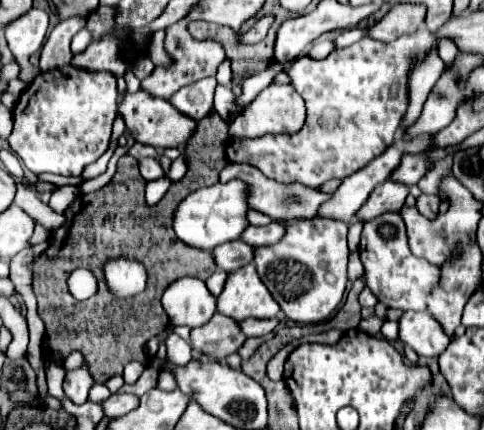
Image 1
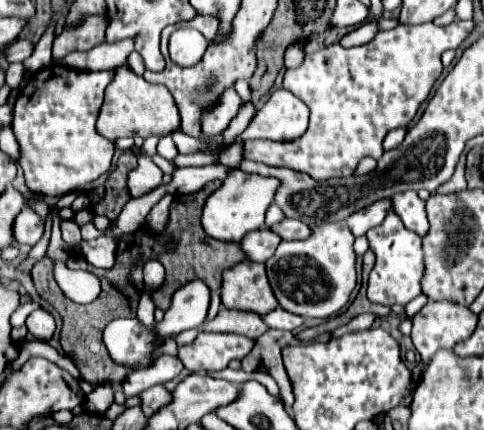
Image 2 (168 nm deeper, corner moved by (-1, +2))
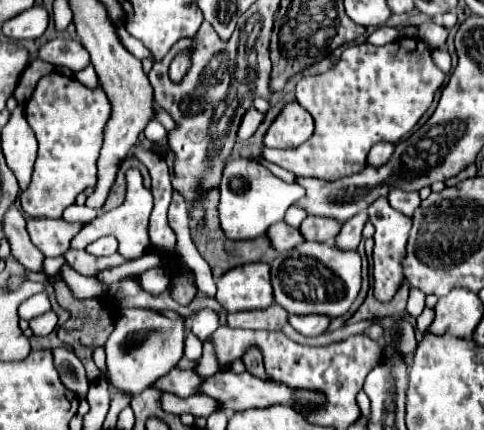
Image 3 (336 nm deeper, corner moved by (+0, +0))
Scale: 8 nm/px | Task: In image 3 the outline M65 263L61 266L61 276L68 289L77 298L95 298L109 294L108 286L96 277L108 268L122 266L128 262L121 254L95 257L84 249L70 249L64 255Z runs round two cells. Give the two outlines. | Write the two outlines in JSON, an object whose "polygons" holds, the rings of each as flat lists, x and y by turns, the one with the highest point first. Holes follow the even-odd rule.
{"polygons":[[[70,249,64,255,65,261,78,274,95,278,99,273,108,268,122,266,128,262,121,254,113,254,112,256,95,257,88,254,84,249]],[[65,261,61,266,61,276,63,281,67,283,68,289,73,291,77,298,95,298,96,296,103,296,109,294,108,286,100,282,97,277,88,278,75,272]]]}

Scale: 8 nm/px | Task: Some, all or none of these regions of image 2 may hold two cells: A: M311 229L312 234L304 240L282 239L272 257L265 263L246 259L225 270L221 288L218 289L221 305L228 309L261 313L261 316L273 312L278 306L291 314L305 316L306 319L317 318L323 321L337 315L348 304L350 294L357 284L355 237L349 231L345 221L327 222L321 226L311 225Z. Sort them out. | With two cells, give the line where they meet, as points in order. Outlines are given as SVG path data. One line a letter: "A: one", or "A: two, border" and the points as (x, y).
A: two, border (265, 263), (266, 277), (278, 305)

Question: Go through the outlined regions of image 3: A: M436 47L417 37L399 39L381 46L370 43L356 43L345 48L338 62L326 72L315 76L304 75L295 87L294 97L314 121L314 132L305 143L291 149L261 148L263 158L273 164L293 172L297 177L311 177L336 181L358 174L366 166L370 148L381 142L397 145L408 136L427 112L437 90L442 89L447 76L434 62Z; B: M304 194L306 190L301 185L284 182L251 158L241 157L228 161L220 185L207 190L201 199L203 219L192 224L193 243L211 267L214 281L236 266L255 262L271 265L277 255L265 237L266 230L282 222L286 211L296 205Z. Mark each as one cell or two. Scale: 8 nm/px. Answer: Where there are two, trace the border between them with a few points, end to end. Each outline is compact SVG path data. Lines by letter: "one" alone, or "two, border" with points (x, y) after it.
A: one
B: two, border (219, 186), (216, 208), (219, 226), (225, 236), (236, 240), (264, 236)

